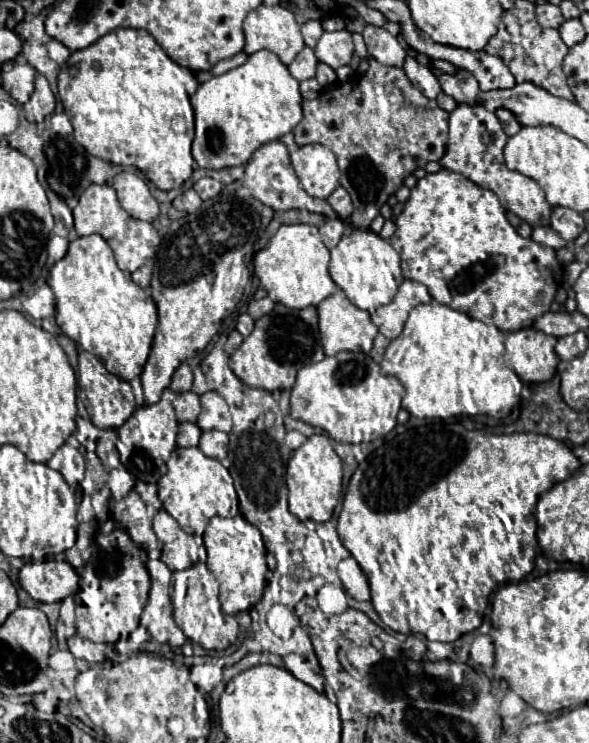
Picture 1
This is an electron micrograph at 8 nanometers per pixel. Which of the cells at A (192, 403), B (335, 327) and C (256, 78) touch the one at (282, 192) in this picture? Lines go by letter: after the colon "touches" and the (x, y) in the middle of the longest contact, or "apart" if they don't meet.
A: apart
B: apart
C: touches (260, 147)

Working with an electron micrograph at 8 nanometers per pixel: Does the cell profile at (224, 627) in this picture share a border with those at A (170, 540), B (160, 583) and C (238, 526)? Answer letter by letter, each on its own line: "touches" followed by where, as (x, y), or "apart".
A: touches (182, 569)
B: touches (172, 610)
C: touches (218, 591)

